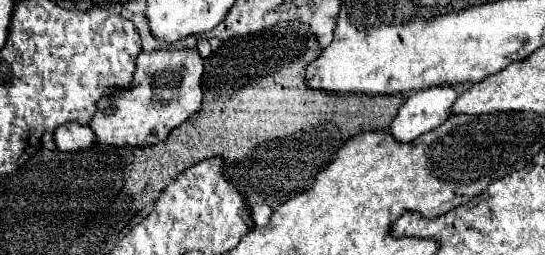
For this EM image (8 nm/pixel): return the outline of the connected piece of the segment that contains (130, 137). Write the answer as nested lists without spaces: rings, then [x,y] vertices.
[[[196,49],[152,51],[140,53],[136,59],[134,81],[126,91],[100,99],[98,111],[90,121],[98,143],[104,145],[136,145],[160,143],[168,133],[200,111],[202,105],[202,73],[204,59]]]

